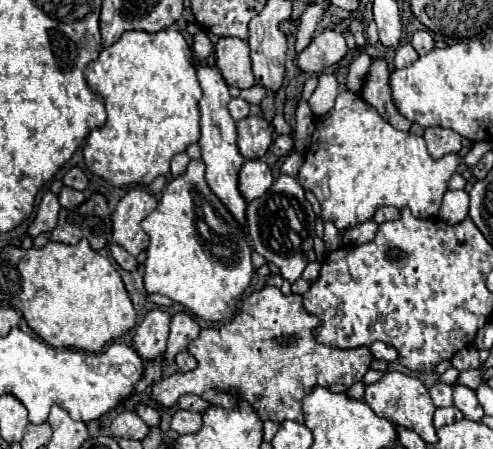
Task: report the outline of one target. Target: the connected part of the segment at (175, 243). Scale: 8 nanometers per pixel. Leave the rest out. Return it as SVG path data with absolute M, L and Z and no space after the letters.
M190 160L184 174L174 178L164 190L162 198L154 212L150 212L142 220L142 230L150 236L148 258L144 262L144 286L150 294L164 294L174 302L180 302L194 316L200 316L210 322L228 320L236 312L238 296L250 284L254 274L254 266L250 260L250 246L246 242L246 234L226 206L218 200L218 196L208 188L204 178L206 166L202 160Z

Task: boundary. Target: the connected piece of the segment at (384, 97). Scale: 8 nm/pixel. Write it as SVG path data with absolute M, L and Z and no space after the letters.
M372 58L368 76L362 82L362 90L358 92L358 96L362 100L366 100L370 106L374 106L380 116L390 122L394 128L398 130L408 130L410 128L410 120L406 120L394 100L392 100L392 90L390 90L390 74L392 70L388 68L388 62L384 58Z

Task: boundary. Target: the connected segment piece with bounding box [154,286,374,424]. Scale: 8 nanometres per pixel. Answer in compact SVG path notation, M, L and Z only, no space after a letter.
M264 286L262 290L254 292L252 296L248 296L242 302L238 314L232 320L224 322L220 328L202 330L200 336L192 344L188 344L187 350L196 358L198 366L186 374L176 374L176 376L166 378L166 384L156 382L154 398L162 406L174 406L182 394L196 394L196 396L208 400L210 404L234 408L236 398L230 396L228 390L236 388L238 394L258 410L262 420L272 420L276 424L280 424L284 420L302 422L302 396L306 392L310 392L312 386L322 384L330 390L334 388L334 392L348 390L354 382L364 378L364 374L370 370L370 364L374 360L368 346L340 350L340 348L330 348L330 346L320 344L314 336L314 330L318 326L320 326L320 318L304 312L302 296L298 296L298 294L284 296L280 292L280 288Z

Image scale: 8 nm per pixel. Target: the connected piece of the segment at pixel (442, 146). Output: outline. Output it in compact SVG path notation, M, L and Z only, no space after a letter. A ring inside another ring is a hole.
M440 126L426 128L424 140L426 140L428 152L432 158L442 158L444 154L460 152L460 148L462 148L460 134L456 134L454 130L448 130L448 128L440 128Z

